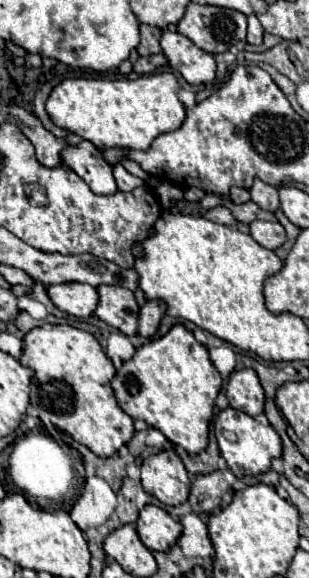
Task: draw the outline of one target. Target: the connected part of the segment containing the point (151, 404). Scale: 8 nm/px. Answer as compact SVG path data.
M176 324L162 338L136 348L136 354L118 368L112 388L120 408L130 418L140 418L158 428L172 444L196 454L208 446L208 426L214 400L222 388L222 376L208 358L208 348L190 330Z

